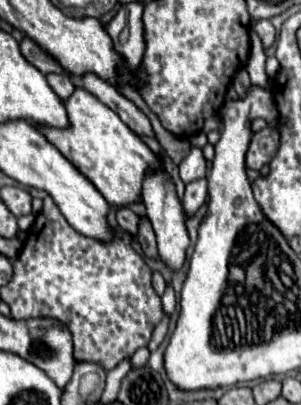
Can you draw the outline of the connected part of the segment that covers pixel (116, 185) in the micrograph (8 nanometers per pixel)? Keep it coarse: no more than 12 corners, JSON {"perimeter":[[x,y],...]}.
{"perimeter":[[94,94],[70,128],[36,126],[114,206],[142,202],[160,158]]}

